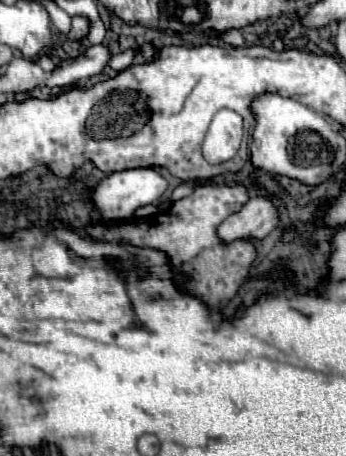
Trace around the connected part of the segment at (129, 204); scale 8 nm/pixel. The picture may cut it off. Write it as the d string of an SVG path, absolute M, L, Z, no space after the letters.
M153 167L145 169L125 169L105 177L99 187L93 191L93 201L103 213L103 221L131 221L133 209L141 205L158 204L159 197L167 191L167 179L163 179Z

